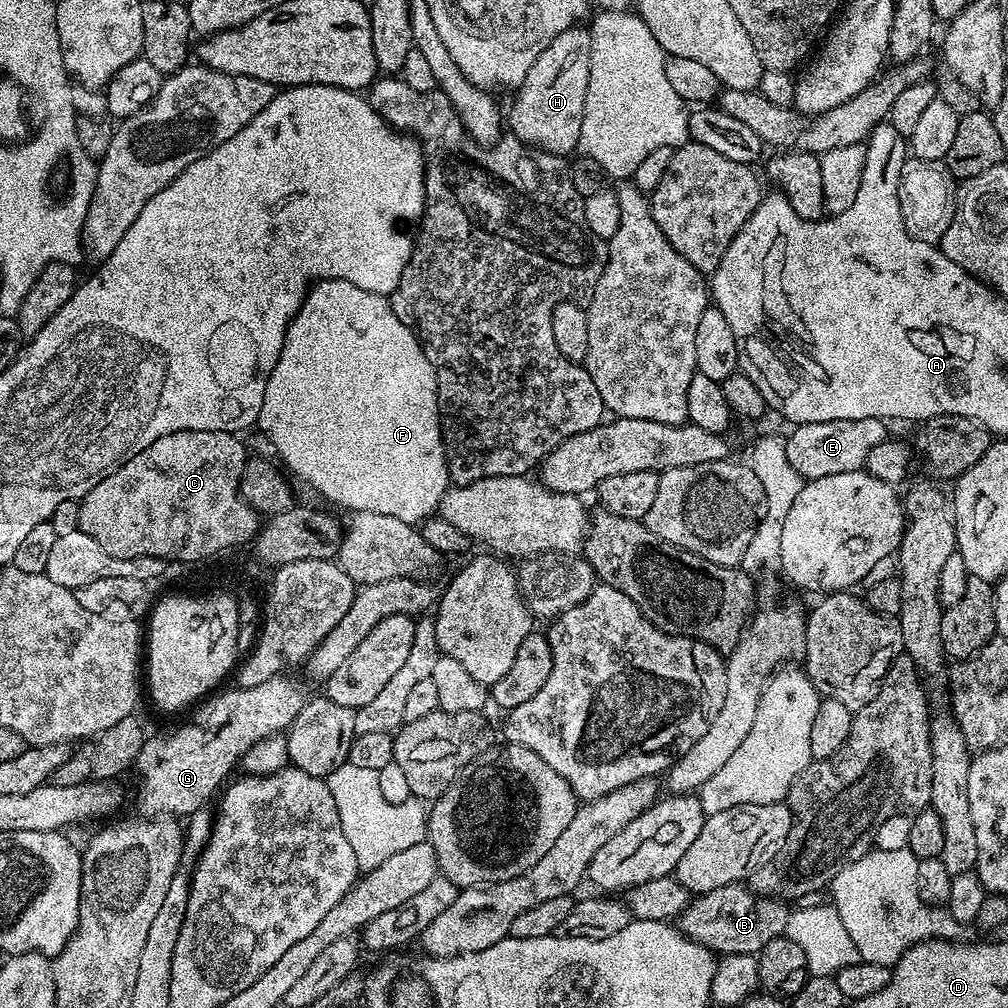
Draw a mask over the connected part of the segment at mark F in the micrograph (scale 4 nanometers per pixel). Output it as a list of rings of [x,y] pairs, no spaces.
[[[321,280],[312,285],[304,305],[300,307],[300,312],[290,322],[282,354],[278,354],[278,362],[268,375],[258,428],[264,431],[264,436],[272,443],[273,450],[280,455],[281,462],[294,475],[301,476],[314,491],[321,492],[330,503],[337,504],[340,508],[348,508],[349,513],[390,514],[394,518],[402,518],[402,522],[416,526],[439,509],[440,499],[450,487],[448,459],[444,457],[444,438],[440,434],[437,379],[438,373],[428,359],[419,336],[411,328],[398,322],[388,296],[379,296],[370,290],[362,290],[362,286],[354,282]]]

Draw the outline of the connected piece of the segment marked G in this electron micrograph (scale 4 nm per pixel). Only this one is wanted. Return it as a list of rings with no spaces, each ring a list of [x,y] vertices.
[[[281,674],[270,678],[270,682],[262,682],[262,686],[249,688],[232,686],[229,692],[217,691],[209,695],[191,713],[193,714],[192,724],[180,724],[169,732],[160,732],[157,736],[149,735],[134,765],[134,772],[140,775],[141,784],[139,815],[144,818],[191,816],[199,808],[205,807],[212,795],[215,797],[221,791],[225,782],[233,775],[231,772],[238,768],[244,756],[254,745],[267,736],[275,736],[291,728],[294,718],[302,710],[306,693],[294,681],[287,680],[288,678],[287,675]]]

